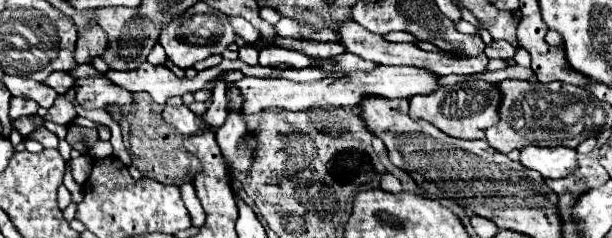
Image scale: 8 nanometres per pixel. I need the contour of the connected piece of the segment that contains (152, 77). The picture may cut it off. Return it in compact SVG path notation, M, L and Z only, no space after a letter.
M223 59L220 64L214 67L198 71L195 78L177 78L169 68L165 68L165 66L153 66L153 64L149 64L149 62L139 64L139 66L137 66L135 70L131 70L131 72L115 72L115 70L111 70L111 72L107 72L107 74L99 74L99 72L95 72L95 76L107 76L111 82L115 82L117 86L127 88L129 92L149 92L149 94L151 94L151 98L153 98L157 104L165 104L165 102L167 102L167 98L171 98L171 96L183 96L183 94L187 94L187 92L197 92L197 90L201 90L201 88L203 88L203 86L205 86L205 84L213 77L219 75L223 71L231 70L240 70L246 76L258 78L289 78L289 80L295 80L295 82L313 82L313 80L317 80L317 78L325 78L325 76L345 76L345 72L323 70L323 68L283 70L283 72L279 72L278 69L263 67L259 64L251 66L239 59Z

